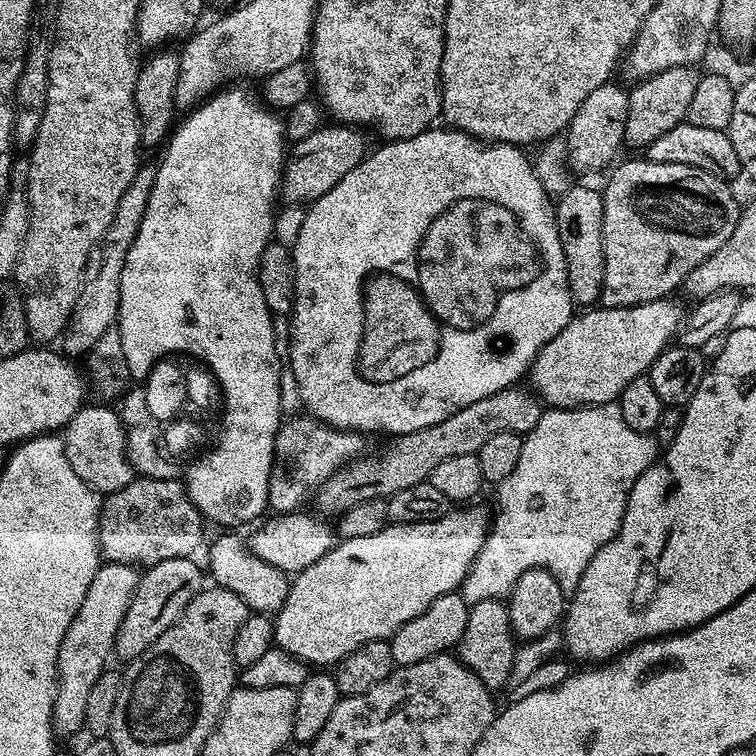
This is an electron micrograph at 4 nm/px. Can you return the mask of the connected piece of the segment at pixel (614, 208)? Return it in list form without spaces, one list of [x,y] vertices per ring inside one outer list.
[[[647,158],[619,164],[611,169],[612,177],[608,185],[602,188],[606,274],[599,303],[606,308],[633,308],[671,297],[672,291],[675,288],[677,291],[683,285],[690,270],[706,262],[706,258],[710,258],[710,254],[714,254],[714,250],[718,250],[718,246],[722,246],[726,238],[734,234],[742,208],[739,203],[736,205],[731,190],[724,185],[727,183],[706,170],[685,164],[663,164]]]

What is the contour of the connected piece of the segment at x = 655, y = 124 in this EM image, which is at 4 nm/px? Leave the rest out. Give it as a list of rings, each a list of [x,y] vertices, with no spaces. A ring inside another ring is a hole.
[[[674,66],[670,70],[662,70],[653,76],[643,77],[628,92],[628,113],[626,114],[626,134],[624,144],[627,147],[647,149],[654,138],[662,138],[666,130],[674,130],[674,126],[685,123],[690,102],[694,98],[694,90],[698,87],[701,73],[695,67]]]

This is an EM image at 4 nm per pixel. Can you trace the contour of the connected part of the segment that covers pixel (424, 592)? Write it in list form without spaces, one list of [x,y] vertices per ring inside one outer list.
[[[464,506],[459,510],[450,510],[445,516],[440,516],[436,520],[423,520],[413,524],[389,523],[388,527],[378,534],[370,534],[370,538],[341,539],[335,548],[330,549],[322,558],[318,558],[318,562],[314,562],[314,566],[306,566],[306,570],[295,573],[291,577],[286,602],[274,616],[276,625],[275,647],[280,648],[283,652],[289,652],[294,658],[304,661],[309,666],[334,666],[343,656],[350,654],[366,642],[391,638],[401,626],[410,622],[410,618],[418,618],[418,614],[422,614],[422,610],[426,610],[426,606],[430,606],[430,602],[434,602],[434,598],[442,598],[442,594],[457,591],[460,585],[464,583],[466,574],[470,570],[478,550],[482,550],[484,539],[487,538],[490,527],[489,513],[486,514],[482,509],[472,507],[476,506]]]

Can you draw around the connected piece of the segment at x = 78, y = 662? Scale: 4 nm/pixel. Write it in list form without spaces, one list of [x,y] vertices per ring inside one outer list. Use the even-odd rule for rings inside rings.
[[[101,563],[94,574],[94,582],[90,582],[90,590],[86,590],[86,598],[82,598],[82,606],[78,606],[78,614],[74,614],[74,622],[66,630],[66,638],[62,638],[58,650],[56,674],[56,697],[52,711],[52,727],[57,733],[68,736],[71,732],[83,729],[90,705],[86,697],[90,695],[90,686],[98,682],[98,678],[106,671],[104,664],[113,655],[116,647],[118,626],[122,626],[122,618],[126,618],[126,610],[130,606],[130,598],[134,598],[134,590],[138,586],[141,573],[130,564]]]

